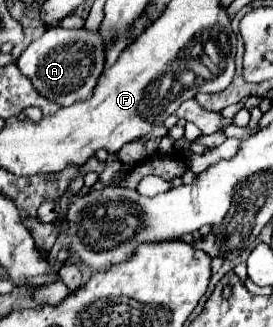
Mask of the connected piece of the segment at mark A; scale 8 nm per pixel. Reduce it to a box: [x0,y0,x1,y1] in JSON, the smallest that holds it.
[17,27,105,105]

